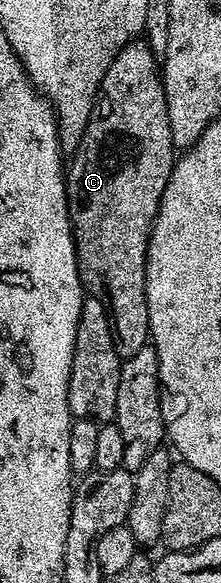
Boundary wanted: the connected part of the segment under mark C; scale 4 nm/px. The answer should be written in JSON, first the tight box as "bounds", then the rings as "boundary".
{"bounds":[65,41,175,361],"boundary":[[[130,41],[113,58],[101,88],[97,90],[87,129],[83,129],[83,137],[70,159],[73,160],[67,163],[65,192],[69,198],[69,220],[73,226],[77,276],[81,278],[82,288],[109,310],[117,355],[124,361],[131,357],[131,353],[139,353],[139,349],[150,342],[145,284],[149,234],[175,162],[165,84],[159,74],[158,56],[154,55],[148,43]]]}

